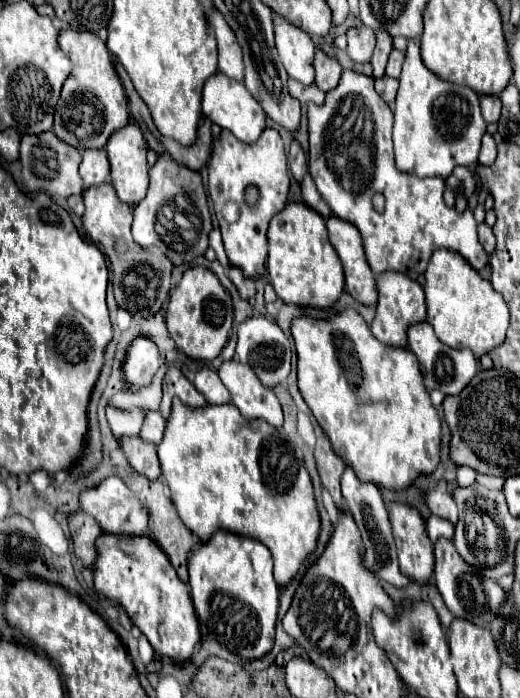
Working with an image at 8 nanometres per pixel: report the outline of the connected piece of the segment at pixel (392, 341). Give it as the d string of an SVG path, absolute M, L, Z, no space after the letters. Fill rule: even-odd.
M381 273L381 275L377 275L377 293L379 293L377 313L371 323L373 335L385 345L405 347L407 345L407 327L413 323L425 321L423 287L403 273Z

